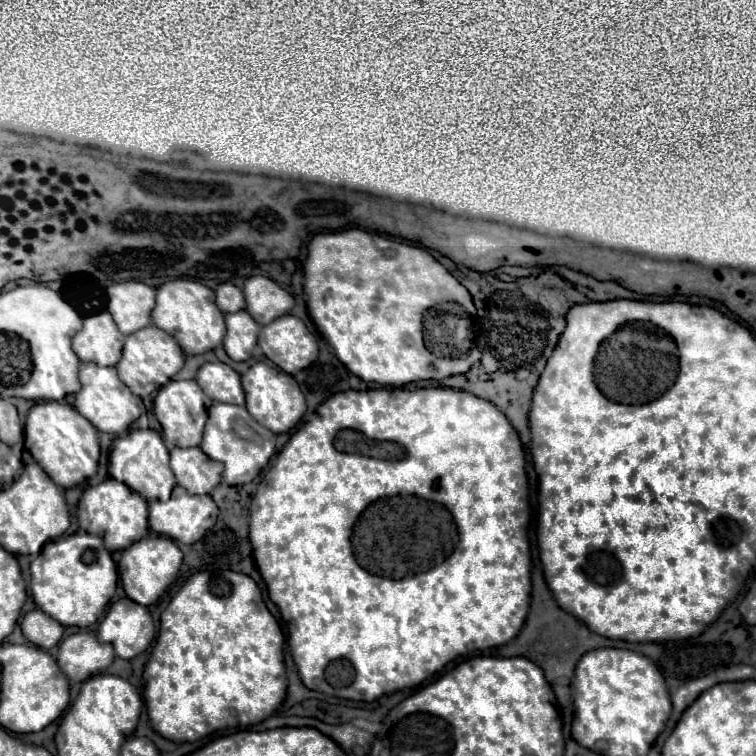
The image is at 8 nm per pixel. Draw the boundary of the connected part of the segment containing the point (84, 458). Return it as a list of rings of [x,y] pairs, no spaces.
[[[58,401],[41,402],[29,410],[25,422],[25,448],[61,488],[83,484],[97,472],[99,432],[87,418],[83,418],[75,408],[67,404],[59,404]]]

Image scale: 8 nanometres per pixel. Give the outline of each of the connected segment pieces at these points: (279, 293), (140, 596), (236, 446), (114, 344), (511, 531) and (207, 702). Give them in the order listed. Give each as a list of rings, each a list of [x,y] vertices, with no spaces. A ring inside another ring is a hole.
[[[267,276],[247,278],[243,294],[245,294],[245,302],[247,302],[245,310],[261,326],[273,322],[277,316],[287,314],[295,304],[293,296]]]
[[[149,536],[139,540],[137,544],[131,544],[121,552],[121,560],[119,560],[119,576],[123,582],[125,594],[141,606],[149,606],[157,602],[161,594],[167,590],[167,586],[175,580],[181,562],[183,562],[181,550],[167,536]]]
[[[215,402],[209,408],[209,420],[205,424],[205,434],[201,442],[201,450],[213,458],[225,464],[223,470],[223,482],[229,486],[247,484],[251,482],[269,462],[271,454],[275,452],[275,434],[257,424],[245,406],[233,406],[233,404],[221,404]]]
[[[109,312],[85,318],[81,332],[73,338],[73,350],[81,362],[95,362],[99,366],[115,366],[121,358],[125,334],[119,332]]]
[[[377,388],[377,390],[365,390],[365,392],[347,390],[327,398],[317,408],[315,418],[305,422],[277,454],[273,466],[257,486],[251,510],[257,512],[257,514],[253,512],[249,518],[249,538],[253,544],[253,556],[263,580],[267,582],[269,598],[279,606],[281,616],[287,624],[289,650],[295,658],[301,680],[309,690],[331,694],[333,686],[327,684],[325,680],[325,668],[331,660],[347,658],[349,662],[353,662],[355,680],[353,684],[339,690],[339,697],[342,696],[346,700],[373,702],[383,694],[393,694],[403,688],[419,686],[431,674],[439,672],[447,662],[456,661],[458,658],[467,660],[468,657],[470,658],[470,653],[472,656],[487,656],[488,649],[500,647],[511,638],[515,638],[526,621],[529,592],[531,592],[531,554],[527,538],[529,502],[527,502],[525,456],[523,456],[521,440],[515,428],[511,426],[511,422],[507,420],[507,416],[493,402],[483,400],[475,394],[469,394],[465,390],[455,390],[455,388],[417,388],[417,390]],[[351,532],[353,532],[355,556],[353,552],[349,552]],[[447,558],[449,558],[449,564],[445,564],[445,572],[427,572],[439,566],[441,562],[445,562]]]
[[[223,570],[221,574],[213,574],[213,572],[197,572],[193,574],[183,586],[181,590],[175,594],[175,598],[169,602],[169,606],[163,610],[160,616],[160,626],[154,647],[151,652],[145,672],[143,672],[143,680],[145,680],[145,706],[147,706],[147,714],[149,714],[149,722],[151,726],[167,740],[173,742],[195,742],[215,730],[223,730],[223,728],[235,728],[235,726],[251,726],[251,724],[259,724],[265,718],[269,718],[279,704],[285,698],[287,692],[287,674],[285,674],[285,664],[283,662],[282,648],[285,643],[285,636],[277,620],[273,618],[273,614],[267,610],[261,590],[259,586],[253,582],[251,576],[241,574],[241,572],[233,572],[233,570]]]

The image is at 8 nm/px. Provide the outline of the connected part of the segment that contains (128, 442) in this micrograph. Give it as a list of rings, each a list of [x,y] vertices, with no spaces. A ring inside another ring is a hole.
[[[129,430],[113,440],[113,450],[109,458],[109,476],[127,484],[131,490],[139,492],[147,500],[169,500],[175,486],[175,476],[169,468],[169,450],[155,430]]]

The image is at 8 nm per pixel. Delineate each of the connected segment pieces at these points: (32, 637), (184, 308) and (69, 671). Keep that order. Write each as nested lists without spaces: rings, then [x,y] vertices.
[[[31,610],[23,616],[21,630],[29,642],[37,644],[39,648],[49,650],[59,644],[65,628],[57,620],[53,620],[49,614],[41,610]]]
[[[177,278],[161,284],[157,288],[157,306],[151,316],[155,326],[177,338],[185,354],[203,354],[207,350],[215,350],[225,336],[225,318],[215,304],[213,290],[197,280]]]
[[[77,632],[59,646],[57,662],[71,682],[85,682],[89,676],[107,668],[115,658],[111,644],[101,644],[91,632]]]

